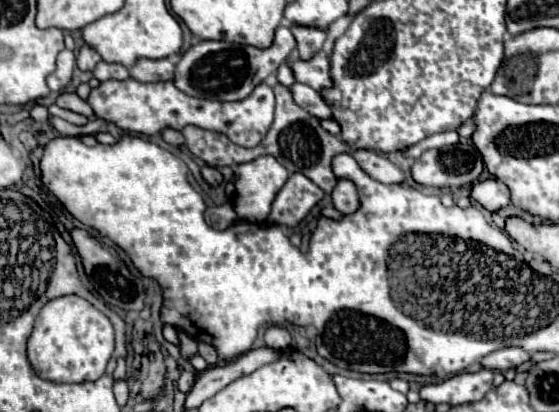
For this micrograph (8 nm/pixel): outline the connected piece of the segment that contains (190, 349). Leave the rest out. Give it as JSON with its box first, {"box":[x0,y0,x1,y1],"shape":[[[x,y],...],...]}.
{"box":[178,331,196,359],"shape":[[[178,331],[178,337],[180,337],[180,353],[186,357],[186,359],[190,359],[192,355],[196,355],[196,341],[194,339],[190,339],[186,333],[182,333],[182,331]]]}

